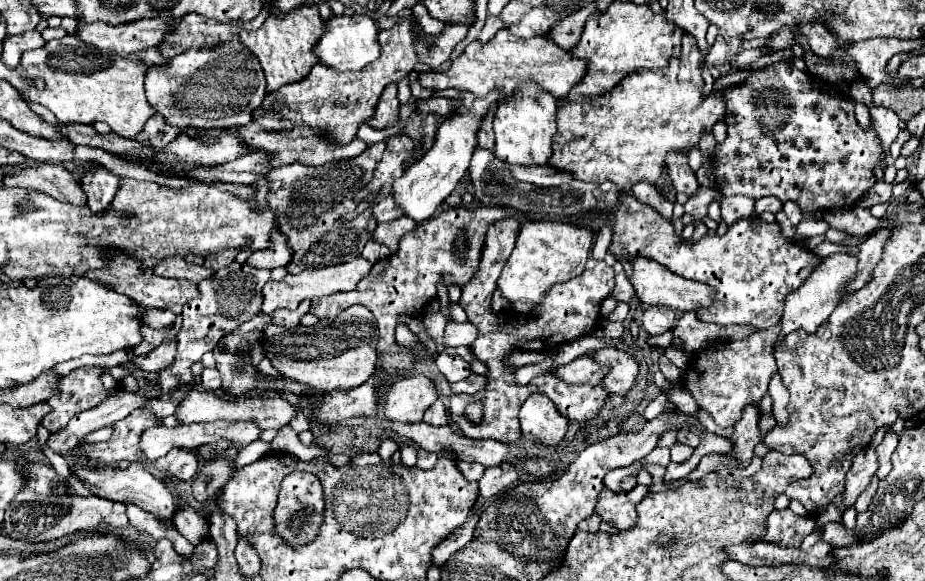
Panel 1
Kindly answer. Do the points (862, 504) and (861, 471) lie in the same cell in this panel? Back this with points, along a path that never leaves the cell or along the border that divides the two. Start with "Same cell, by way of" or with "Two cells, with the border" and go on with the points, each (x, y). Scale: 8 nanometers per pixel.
Two cells, with the border (854, 506), (858, 496), (866, 490), (870, 485), (870, 480), (875, 475)

